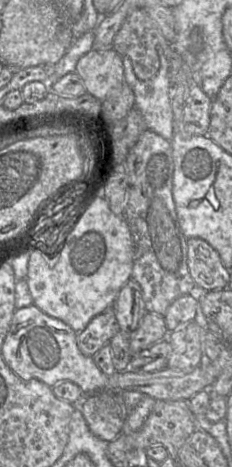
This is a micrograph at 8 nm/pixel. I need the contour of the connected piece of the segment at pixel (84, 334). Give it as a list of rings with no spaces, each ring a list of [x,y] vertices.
[[[109,308],[95,316],[83,331],[76,334],[78,347],[84,355],[93,357],[118,330],[114,310]]]

